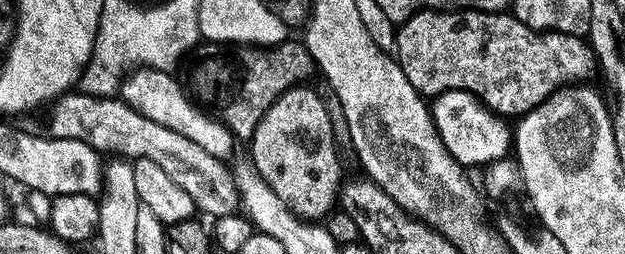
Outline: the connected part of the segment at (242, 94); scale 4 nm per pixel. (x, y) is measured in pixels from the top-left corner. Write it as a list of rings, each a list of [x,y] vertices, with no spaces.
[[[286,40],[269,47],[215,44],[210,48],[211,58],[196,64],[196,74],[185,82],[185,86],[199,104],[207,97],[227,98],[220,104],[217,118],[239,140],[251,139],[255,135],[255,125],[271,105],[289,88],[306,83],[307,77],[317,70],[310,52],[299,40]]]

